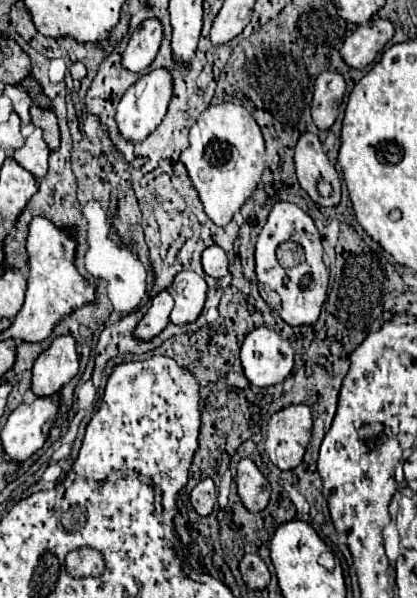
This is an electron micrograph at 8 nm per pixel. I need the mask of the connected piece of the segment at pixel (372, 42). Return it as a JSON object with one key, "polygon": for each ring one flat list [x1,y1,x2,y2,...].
{"polygon":[[372,18,356,28,352,36,344,40,340,50,344,62,352,68,366,68,374,62,376,54,384,48,384,44,394,36,394,26,390,20]]}

